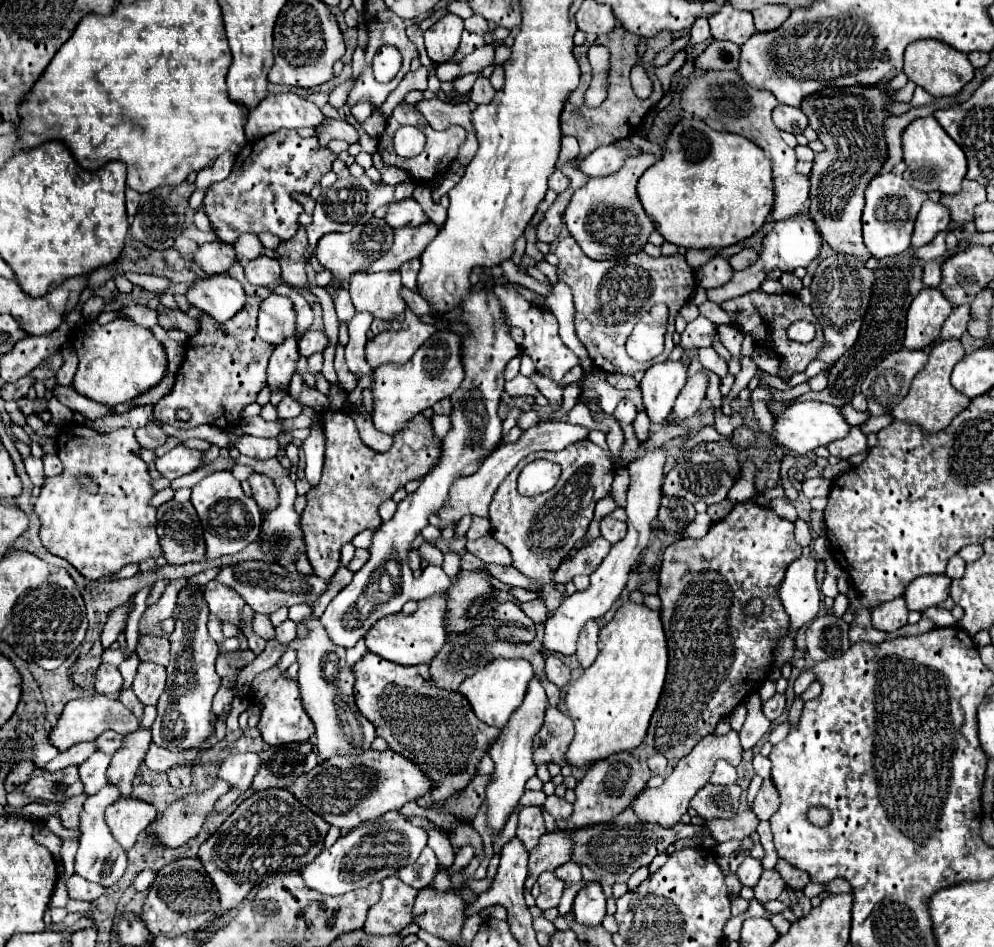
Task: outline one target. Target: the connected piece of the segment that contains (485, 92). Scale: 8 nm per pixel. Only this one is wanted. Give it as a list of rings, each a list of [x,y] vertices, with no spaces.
[[[480,76],[480,78],[474,82],[472,90],[470,90],[470,100],[476,102],[476,104],[488,104],[488,102],[494,98],[494,92],[496,92],[496,90],[490,86],[488,78]]]

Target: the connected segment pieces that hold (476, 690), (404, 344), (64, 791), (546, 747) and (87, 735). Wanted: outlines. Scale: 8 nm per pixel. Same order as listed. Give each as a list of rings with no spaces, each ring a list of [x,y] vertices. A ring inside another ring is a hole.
[[[498,658],[498,660],[492,660],[486,668],[478,670],[474,676],[466,678],[460,684],[458,692],[468,698],[474,714],[482,722],[486,722],[490,726],[496,726],[496,728],[504,728],[504,724],[512,716],[512,712],[522,704],[532,678],[534,678],[534,670],[532,670],[532,664],[528,660]]]
[[[406,308],[398,330],[384,330],[366,344],[366,360],[372,370],[384,362],[404,364],[434,332],[436,326],[422,322],[410,308]]]
[[[68,766],[64,770],[58,770],[54,774],[40,772],[38,768],[26,782],[22,792],[12,792],[10,796],[10,806],[24,806],[34,802],[36,798],[40,800],[66,800],[70,796],[78,796],[84,792],[84,784],[78,774],[78,766]]]
[[[550,706],[544,714],[544,724],[532,742],[534,764],[536,766],[544,764],[546,760],[550,760],[550,754],[560,754],[560,766],[566,764],[564,752],[566,752],[572,736],[574,736],[572,720],[558,708]]]
[[[94,694],[94,696],[88,696],[84,700],[72,700],[66,704],[56,728],[50,732],[50,740],[58,750],[68,750],[70,746],[74,746],[78,742],[94,740],[104,730],[128,734],[128,732],[134,732],[138,728],[140,728],[140,720],[136,720],[136,716],[132,716],[132,712],[128,712],[128,708],[124,708],[124,704],[120,704],[120,700]]]

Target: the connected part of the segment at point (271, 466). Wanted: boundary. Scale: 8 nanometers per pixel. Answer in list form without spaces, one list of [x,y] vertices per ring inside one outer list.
[[[242,455],[238,459],[235,459],[235,462],[236,464],[249,465],[257,472],[263,473],[273,479],[289,474],[288,470],[282,467],[277,458],[259,461]]]

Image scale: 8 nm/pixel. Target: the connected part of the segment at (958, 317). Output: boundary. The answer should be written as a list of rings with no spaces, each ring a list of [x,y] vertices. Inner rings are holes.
[[[964,304],[964,306],[954,306],[952,314],[948,316],[946,324],[942,326],[940,330],[940,336],[936,338],[934,344],[938,344],[940,340],[952,340],[952,338],[960,338],[966,330],[966,324],[968,324],[968,318],[970,318],[970,306]]]

